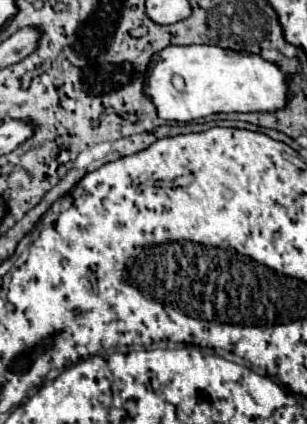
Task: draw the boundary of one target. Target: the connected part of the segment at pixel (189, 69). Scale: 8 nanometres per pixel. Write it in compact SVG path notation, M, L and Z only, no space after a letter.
M168 46L152 58L144 92L154 100L158 116L190 122L214 112L276 112L290 98L290 76L278 64L258 54L226 50L220 46Z

